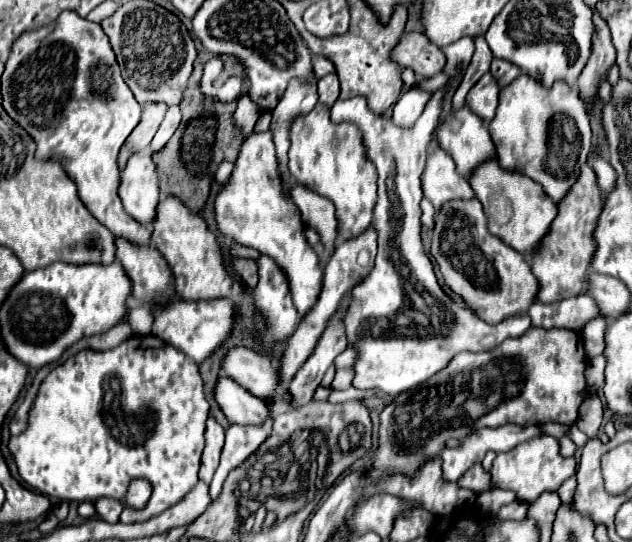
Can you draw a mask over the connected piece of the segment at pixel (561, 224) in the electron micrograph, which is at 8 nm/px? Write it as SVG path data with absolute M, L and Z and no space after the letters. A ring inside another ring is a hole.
M588 163L584 165L578 181L572 185L568 195L556 207L558 207L558 215L552 221L550 231L542 237L540 245L534 249L534 255L532 255L532 261L530 261L532 273L534 273L536 281L538 281L536 301L540 301L540 303L554 303L554 301L560 301L564 297L580 295L582 289L584 289L584 277L590 271L588 261L592 257L592 225L596 225L596 217L602 211L602 193L600 193L600 189L596 185L596 175L594 175L594 171L592 171L592 167Z

